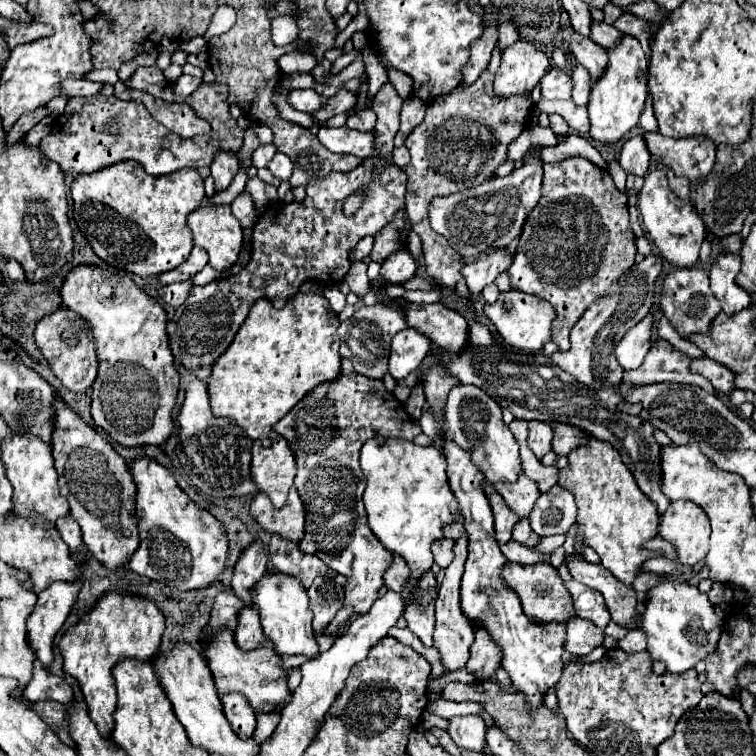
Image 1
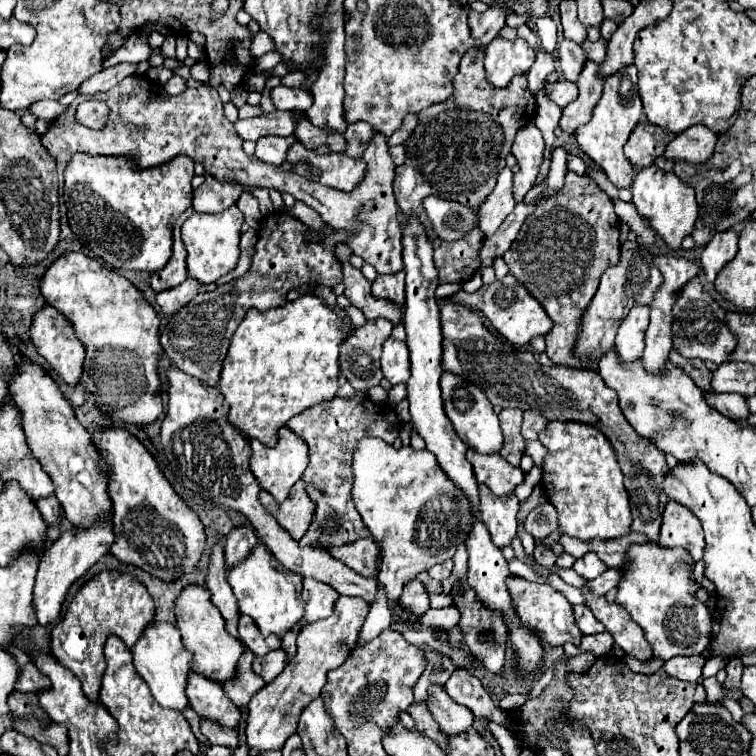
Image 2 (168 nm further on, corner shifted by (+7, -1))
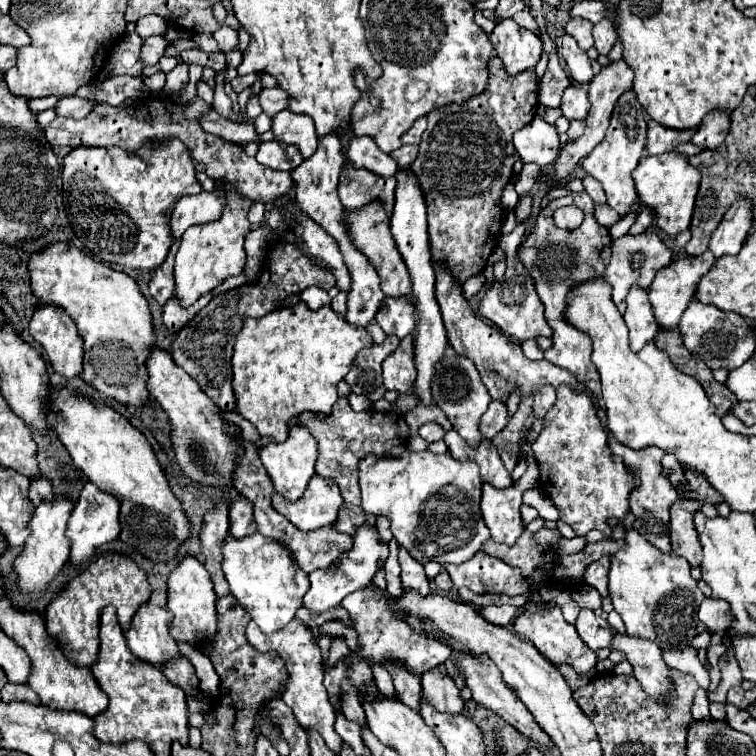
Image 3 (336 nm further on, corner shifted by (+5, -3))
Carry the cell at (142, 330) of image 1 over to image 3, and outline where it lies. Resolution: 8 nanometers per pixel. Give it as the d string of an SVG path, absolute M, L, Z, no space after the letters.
M52 242L44 246L40 252L34 252L28 260L30 286L32 292L40 298L40 302L54 304L70 314L76 322L78 332L84 340L84 370L82 378L92 384L98 392L116 398L122 404L144 406L150 400L146 392L146 358L150 356L150 348L156 340L152 330L152 316L148 310L148 302L138 290L138 284L124 272L116 272L110 266L88 258L80 248L70 246L66 242Z

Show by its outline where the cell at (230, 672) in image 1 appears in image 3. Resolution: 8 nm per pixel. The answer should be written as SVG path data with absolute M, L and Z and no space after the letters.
M188 554L168 578L168 610L174 614L170 634L176 642L190 642L198 646L196 636L212 636L216 630L216 592L212 588L210 574L192 554Z

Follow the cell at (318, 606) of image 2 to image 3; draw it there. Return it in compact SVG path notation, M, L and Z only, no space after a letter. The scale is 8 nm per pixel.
M364 522L362 526L358 526L358 532L354 534L352 540L354 540L352 548L348 552L344 552L340 556L340 560L336 560L336 564L332 568L314 570L310 574L310 590L304 596L304 606L308 606L312 612L324 612L328 608L334 608L350 592L364 590L372 582L372 578L378 572L378 568L382 568L386 564L386 558L390 554L388 544L380 538L378 530L372 524Z

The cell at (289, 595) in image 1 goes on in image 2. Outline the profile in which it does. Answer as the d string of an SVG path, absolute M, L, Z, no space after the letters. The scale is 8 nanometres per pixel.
M256 546L244 562L236 564L228 572L228 584L232 586L238 598L240 612L254 618L262 636L276 634L278 638L284 638L284 634L288 634L292 626L304 618L304 600L300 596L302 590L300 574L284 570L284 566L276 562L276 558L266 550L266 546Z

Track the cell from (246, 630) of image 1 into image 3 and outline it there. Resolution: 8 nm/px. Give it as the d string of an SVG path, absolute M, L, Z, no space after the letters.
M292 620L290 624L286 624L286 628L282 628L282 632L274 632L270 636L266 636L254 622L250 622L248 628L246 628L246 636L248 636L248 642L256 650L260 650L260 652L274 650L274 652L278 652L284 658L290 678L288 678L286 692L282 694L282 700L294 710L294 714L296 714L296 718L298 718L302 728L314 728L316 732L320 732L324 742L332 750L338 752L338 748L342 744L342 738L334 732L336 710L330 704L330 700L326 696L326 688L322 684L322 676L324 676L324 672L320 670L322 654L320 654L320 648L316 644L316 634L306 624L302 624L298 620Z

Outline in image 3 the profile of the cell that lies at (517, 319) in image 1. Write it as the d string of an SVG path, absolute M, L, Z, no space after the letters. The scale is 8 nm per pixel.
M514 230L510 234L502 234L498 244L508 254L508 268L506 268L506 274L502 276L502 280L494 282L492 290L480 292L480 308L478 308L480 316L490 320L494 326L498 326L506 336L510 336L516 342L524 342L524 340L536 338L536 336L550 338L552 328L548 326L548 322L544 318L544 306L536 294L534 280L526 272L524 264L516 258L516 250L520 244L514 244Z

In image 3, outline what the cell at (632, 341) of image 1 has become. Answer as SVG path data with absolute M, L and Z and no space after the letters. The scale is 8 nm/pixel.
M630 288L626 296L626 312L624 312L624 322L630 330L630 348L638 352L646 342L654 338L658 332L658 322L654 320L652 304L648 300L648 292L644 288Z

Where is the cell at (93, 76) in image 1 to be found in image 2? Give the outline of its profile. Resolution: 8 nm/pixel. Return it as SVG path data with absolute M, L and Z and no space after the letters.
M143 32L134 33L128 41L120 47L111 57L104 59L102 68L107 69L119 63L136 64L148 60L150 55L160 53L160 48L152 49L148 45L148 35Z

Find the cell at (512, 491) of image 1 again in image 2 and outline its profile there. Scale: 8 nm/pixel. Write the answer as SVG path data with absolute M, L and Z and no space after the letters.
M468 450L468 460L474 466L478 480L482 480L496 496L514 494L516 486L524 482L524 472L508 464L500 454L476 454Z

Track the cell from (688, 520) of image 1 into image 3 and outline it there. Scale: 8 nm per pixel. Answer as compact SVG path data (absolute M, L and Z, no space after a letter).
M678 500L670 508L670 538L672 554L684 558L692 568L702 562L702 546L698 542L698 532L694 528L694 512L704 512L706 516L718 516L716 508L698 500Z

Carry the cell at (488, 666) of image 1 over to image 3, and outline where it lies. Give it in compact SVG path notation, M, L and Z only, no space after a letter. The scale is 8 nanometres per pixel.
M482 550L462 564L444 564L454 588L470 588L472 592L502 593L517 596L530 590L530 584L522 578L518 568L510 568L494 556L486 556Z

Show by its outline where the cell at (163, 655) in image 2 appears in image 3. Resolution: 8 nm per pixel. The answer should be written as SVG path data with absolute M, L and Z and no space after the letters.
M142 604L132 618L130 628L124 632L130 650L148 664L162 666L166 660L180 656L176 640L170 636L168 622L172 612L168 608Z

